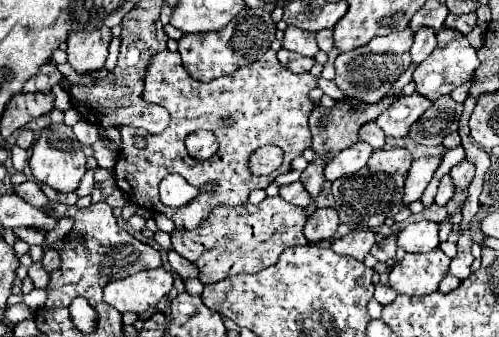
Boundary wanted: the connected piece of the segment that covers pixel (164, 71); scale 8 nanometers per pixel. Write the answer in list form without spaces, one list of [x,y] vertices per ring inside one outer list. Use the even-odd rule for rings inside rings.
[[[268,50],[258,62],[238,68],[234,74],[212,80],[198,82],[188,76],[178,52],[160,52],[152,56],[146,74],[144,74],[144,94],[146,102],[162,104],[172,116],[172,122],[166,132],[154,136],[136,128],[122,128],[124,148],[114,166],[114,178],[118,188],[128,196],[130,202],[148,208],[152,212],[160,212],[170,218],[178,230],[196,228],[212,208],[220,204],[238,206],[248,200],[248,194],[256,188],[266,188],[276,176],[290,170],[290,162],[312,144],[308,116],[314,108],[314,100],[310,98],[310,90],[318,84],[318,78],[312,74],[292,74],[284,68],[274,50]],[[232,118],[232,128],[222,128],[222,120]],[[194,130],[212,130],[220,140],[220,150],[210,160],[194,160],[188,156],[184,140]],[[134,136],[142,136],[146,140],[144,148],[134,146]],[[266,144],[274,144],[282,148],[284,162],[278,170],[268,176],[256,176],[248,170],[250,156]],[[168,174],[182,174],[182,178],[202,188],[206,184],[220,184],[220,192],[200,192],[194,200],[180,208],[164,206],[158,198],[158,184]]]

